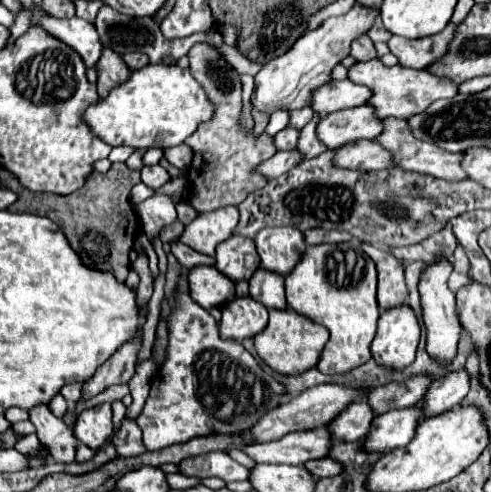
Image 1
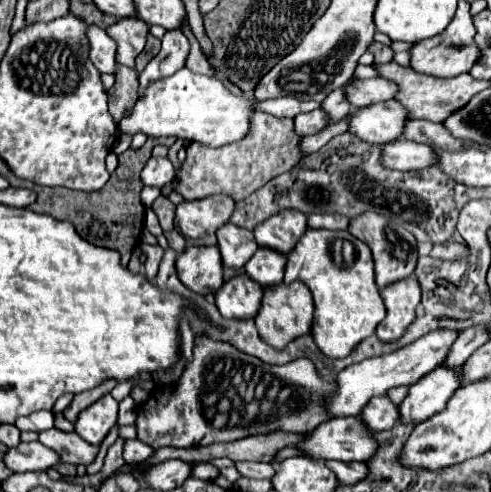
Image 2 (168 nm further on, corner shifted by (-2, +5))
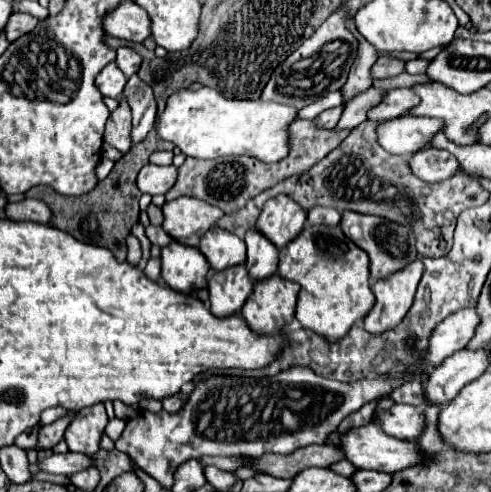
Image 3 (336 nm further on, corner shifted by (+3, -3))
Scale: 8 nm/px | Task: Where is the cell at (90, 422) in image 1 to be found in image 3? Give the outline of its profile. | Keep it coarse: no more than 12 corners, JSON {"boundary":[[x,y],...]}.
{"boundary":[[103,404],[75,412],[65,442],[93,456],[107,426]]}

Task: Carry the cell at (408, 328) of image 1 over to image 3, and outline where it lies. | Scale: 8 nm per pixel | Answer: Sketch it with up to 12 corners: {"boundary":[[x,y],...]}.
{"boundary":[[423,262],[377,280],[367,332],[397,326],[413,304]]}

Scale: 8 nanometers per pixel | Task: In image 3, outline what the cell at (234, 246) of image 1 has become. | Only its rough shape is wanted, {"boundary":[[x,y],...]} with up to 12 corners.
{"boundary":[[217,226],[199,250],[213,270],[245,262],[245,242]]}

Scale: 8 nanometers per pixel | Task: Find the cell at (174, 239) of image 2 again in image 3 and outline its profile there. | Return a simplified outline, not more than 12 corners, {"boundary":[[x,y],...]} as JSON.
{"boundary":[[147,226],[145,234],[151,244],[161,248],[171,242],[161,226]]}

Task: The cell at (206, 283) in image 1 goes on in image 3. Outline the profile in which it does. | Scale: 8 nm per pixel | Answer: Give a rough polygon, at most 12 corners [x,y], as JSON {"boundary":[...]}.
{"boundary":[[175,240],[161,248],[161,278],[193,294],[207,286],[209,262]]}

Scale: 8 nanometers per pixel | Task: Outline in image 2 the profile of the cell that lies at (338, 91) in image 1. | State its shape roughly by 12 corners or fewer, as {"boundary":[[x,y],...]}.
{"boundary":[[384,78],[352,80],[346,100],[364,108],[394,98],[396,84]]}

